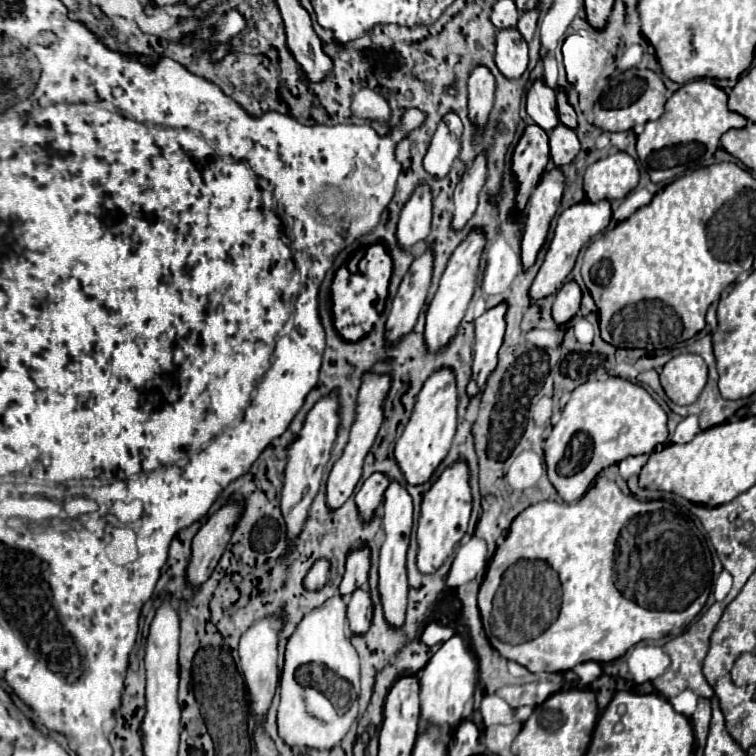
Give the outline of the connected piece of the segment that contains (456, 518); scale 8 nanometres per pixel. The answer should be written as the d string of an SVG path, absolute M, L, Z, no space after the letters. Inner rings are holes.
M456 461L448 469L442 471L442 475L434 481L430 491L422 499L418 531L416 531L416 539L418 539L416 567L418 567L418 571L432 575L446 563L446 559L452 555L456 543L466 533L470 509L472 509L472 495L470 495L470 485L468 485L468 467L466 467L466 463Z

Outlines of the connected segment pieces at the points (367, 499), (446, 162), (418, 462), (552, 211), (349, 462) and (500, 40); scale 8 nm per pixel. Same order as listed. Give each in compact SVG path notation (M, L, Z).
M372 473L362 489L356 493L356 505L358 505L358 511L362 515L362 519L368 523L376 517L376 509L382 505L382 495L386 491L386 487L390 485L390 479L382 473Z
M448 113L440 123L438 129L430 141L428 153L424 157L424 169L434 175L436 179L442 179L442 175L448 175L452 169L454 159L460 151L460 135L462 135L462 123L456 113Z
M450 369L436 371L422 387L414 413L410 421L404 427L404 433L400 435L394 457L398 461L398 467L406 479L408 485L422 485L428 483L438 465L444 461L444 457L450 451L454 431L456 431L456 381L454 373Z
M550 169L536 189L532 191L532 197L528 201L528 207L524 211L524 233L522 233L522 267L530 269L544 247L550 231L550 223L560 207L562 199L562 187L564 187L564 175L560 169Z
M366 373L362 377L362 387L360 387L360 393L358 393L358 407L356 407L356 421L354 421L352 431L350 431L350 441L348 441L342 457L334 463L334 467L330 471L330 477L326 481L326 505L328 505L330 511L342 507L346 503L346 499L354 493L354 487L360 481L364 457L370 451L370 447L376 439L376 433L382 425L382 399L386 397L388 387L390 387L390 377L388 375Z
M502 29L496 37L496 67L506 79L518 79L528 67L528 45L518 29Z

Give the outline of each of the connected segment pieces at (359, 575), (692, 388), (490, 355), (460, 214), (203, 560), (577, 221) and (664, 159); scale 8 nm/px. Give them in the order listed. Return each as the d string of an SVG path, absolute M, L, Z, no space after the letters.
M366 547L356 549L348 555L346 561L346 573L340 583L340 595L352 595L358 587L362 587L368 581L368 569L370 569L370 551Z
M684 353L672 357L664 365L660 373L660 383L670 401L674 401L676 405L692 405L700 397L706 385L706 377L708 369L704 359L700 355Z
M500 303L494 309L488 309L482 317L476 319L476 349L474 349L474 363L472 363L472 379L466 387L470 399L478 397L496 369L498 349L504 337L504 313L506 305Z
M478 155L474 165L462 175L460 183L454 189L454 213L452 213L452 227L462 231L466 223L474 217L478 193L486 181L486 157Z
M230 499L196 533L192 541L192 557L190 557L190 565L186 573L186 579L194 589L198 589L210 577L212 569L220 561L240 511L242 511L242 503L234 503Z
M600 201L600 203L578 203L578 205L572 205L568 207L566 211L562 211L562 215L558 217L558 225L556 225L556 231L554 231L554 237L550 241L550 249L546 253L546 259L530 287L530 297L534 299L542 299L542 297L548 297L552 293L556 293L562 285L564 285L564 279L568 277L568 273L572 271L574 263L576 263L576 257L580 253L580 249L596 235L600 235L608 223L610 223L610 203L608 201Z
M704 79L690 81L666 101L666 111L658 121L644 125L644 131L638 135L636 151L638 161L650 175L652 183L670 181L706 167L706 161L716 153L720 145L720 137L728 129L744 127L748 123L742 115L726 107L726 99L726 93L712 83Z

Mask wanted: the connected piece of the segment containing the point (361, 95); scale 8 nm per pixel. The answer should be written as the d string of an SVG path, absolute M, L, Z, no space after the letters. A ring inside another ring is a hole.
M368 87L354 93L352 113L360 119L372 119L382 125L390 121L390 105L386 103L386 99L382 99L380 93L376 93L374 89L368 89Z

